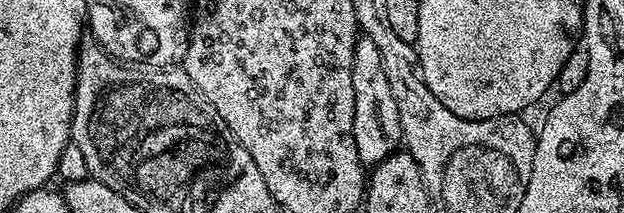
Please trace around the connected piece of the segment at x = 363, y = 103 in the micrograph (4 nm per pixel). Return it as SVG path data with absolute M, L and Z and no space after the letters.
M361 37L355 42L353 53L353 141L357 141L357 157L363 162L364 168L370 169L377 166L385 157L400 150L403 142L401 129L401 113L397 113L397 101L393 97L393 89L389 89L389 80L385 78L385 68L381 66L381 53L373 41Z

